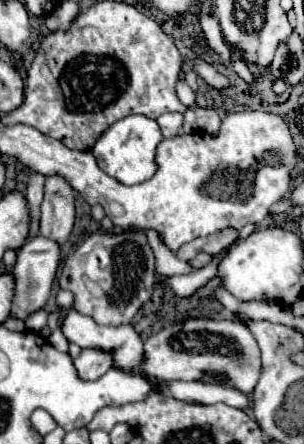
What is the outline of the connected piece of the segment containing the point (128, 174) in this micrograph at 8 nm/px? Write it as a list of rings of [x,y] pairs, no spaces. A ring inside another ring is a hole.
[[[137,114],[115,122],[107,132],[101,134],[101,138],[95,142],[91,152],[99,168],[107,172],[111,178],[119,180],[121,184],[139,184],[139,182],[145,182],[147,178],[153,178],[157,170],[155,150],[159,142],[163,142],[163,134],[157,120],[143,118],[141,114]]]

